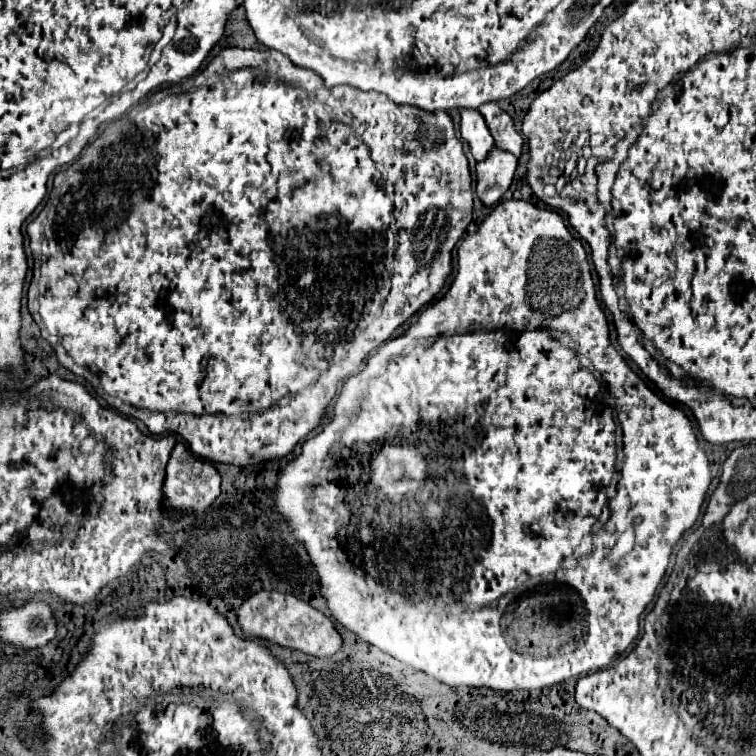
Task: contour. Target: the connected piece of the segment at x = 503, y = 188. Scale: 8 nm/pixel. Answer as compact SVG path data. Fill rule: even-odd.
M502 149L490 153L490 159L484 159L476 165L476 193L484 205L496 205L502 195L508 191L518 159Z

